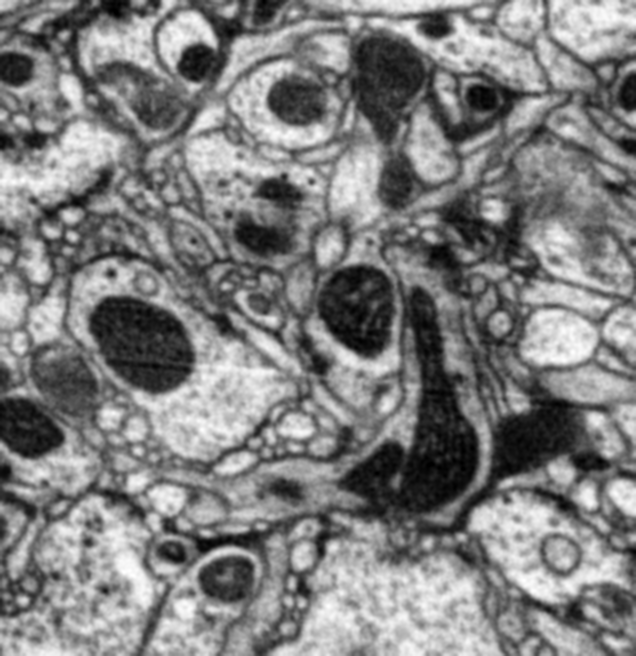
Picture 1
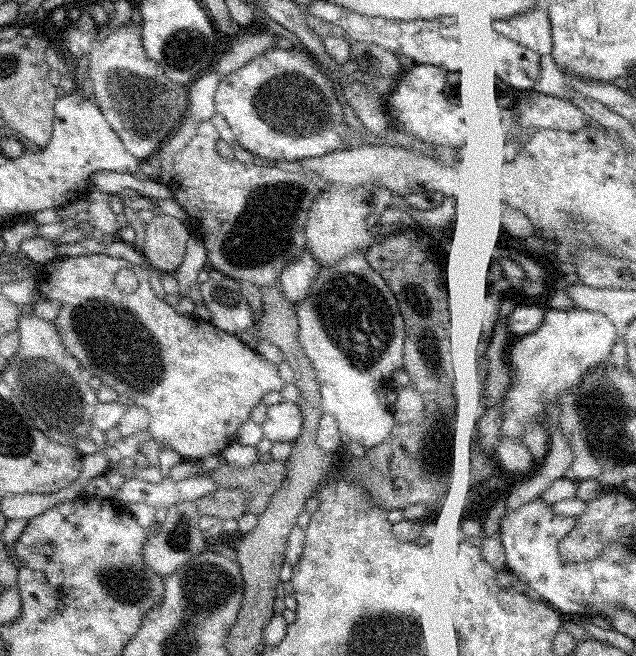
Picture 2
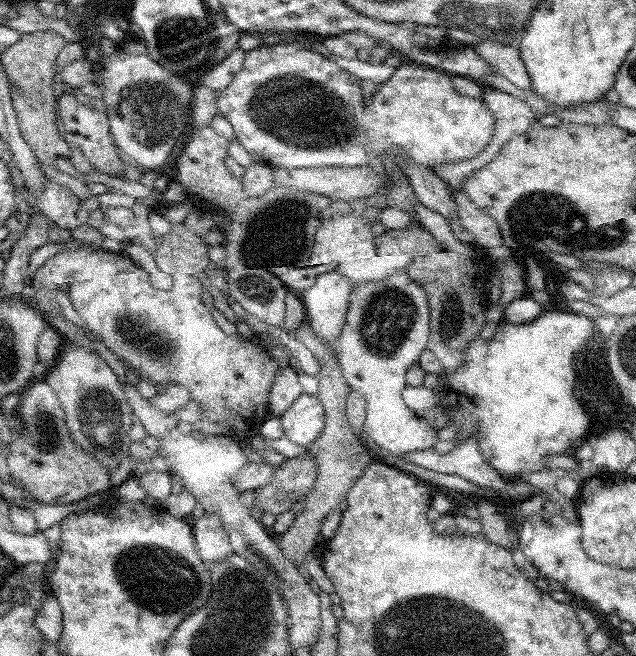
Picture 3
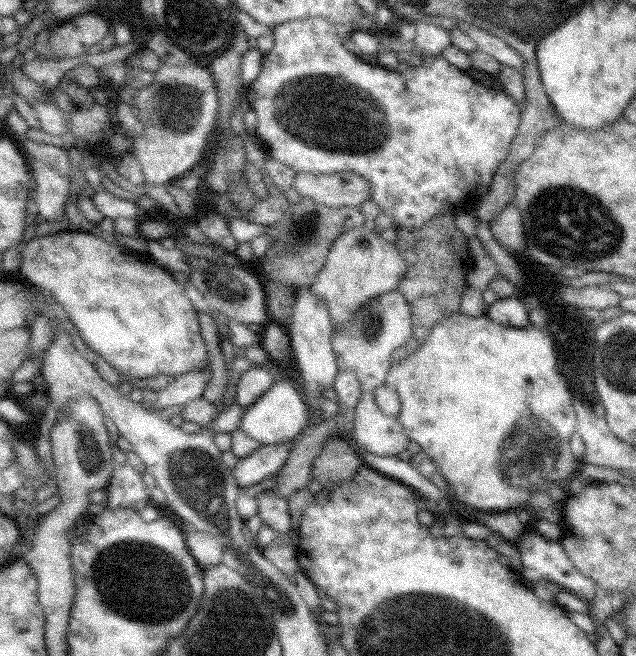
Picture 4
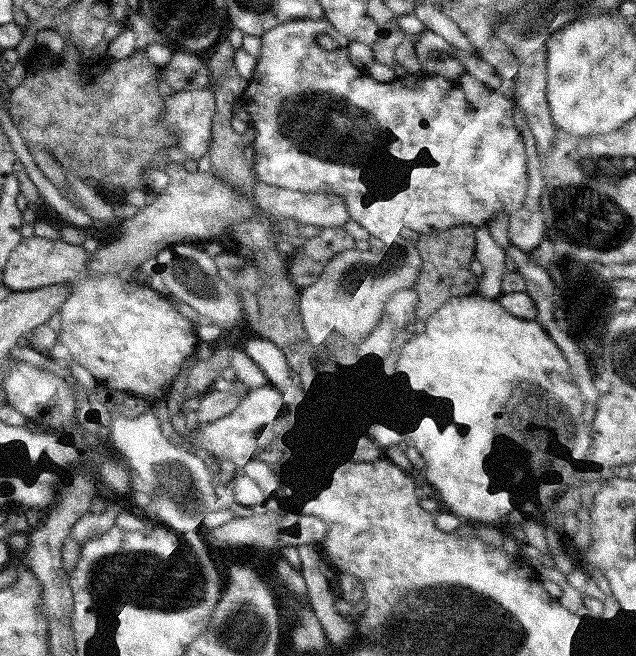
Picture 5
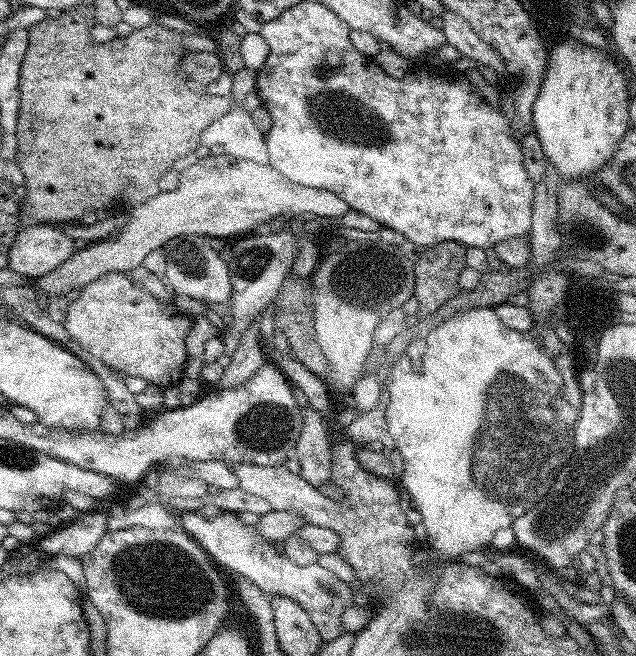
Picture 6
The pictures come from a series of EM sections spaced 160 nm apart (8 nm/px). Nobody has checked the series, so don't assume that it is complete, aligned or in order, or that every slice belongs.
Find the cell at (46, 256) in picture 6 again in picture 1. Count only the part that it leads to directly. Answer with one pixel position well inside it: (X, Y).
(203, 391)

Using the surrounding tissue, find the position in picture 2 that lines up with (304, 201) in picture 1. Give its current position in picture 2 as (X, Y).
(280, 200)

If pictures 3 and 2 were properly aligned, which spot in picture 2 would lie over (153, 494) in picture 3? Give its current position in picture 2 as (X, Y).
(118, 496)

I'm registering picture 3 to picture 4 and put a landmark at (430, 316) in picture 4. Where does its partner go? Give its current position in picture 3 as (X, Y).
(447, 313)

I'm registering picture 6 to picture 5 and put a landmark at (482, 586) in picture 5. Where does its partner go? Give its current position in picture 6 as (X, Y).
(474, 597)

